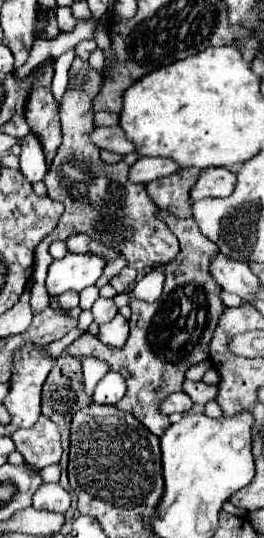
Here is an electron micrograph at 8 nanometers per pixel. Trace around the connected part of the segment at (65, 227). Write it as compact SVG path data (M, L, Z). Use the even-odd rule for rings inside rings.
M75 59L71 65L71 75L85 75L87 83L79 89L67 87L59 115L61 115L61 127L63 127L63 143L57 151L57 157L53 159L53 165L49 173L45 175L47 195L51 201L57 201L65 207L63 215L59 217L57 227L51 235L47 235L45 241L39 243L37 255L33 266L33 299L31 299L31 311L37 315L39 311L45 311L49 307L49 293L43 289L51 257L47 253L49 245L55 241L67 241L71 235L85 233L95 241L101 241L109 245L111 249L119 251L127 259L127 267L133 267L137 273L149 271L155 265L169 263L179 253L177 237L169 231L169 227L159 219L157 205L149 199L145 185L133 185L127 179L129 165L117 163L107 165L99 159L99 149L89 143L89 131L93 129L93 111L89 99L93 99L93 93L97 93L97 87L101 85L101 79L97 79L97 71L89 69L89 63L83 59Z

